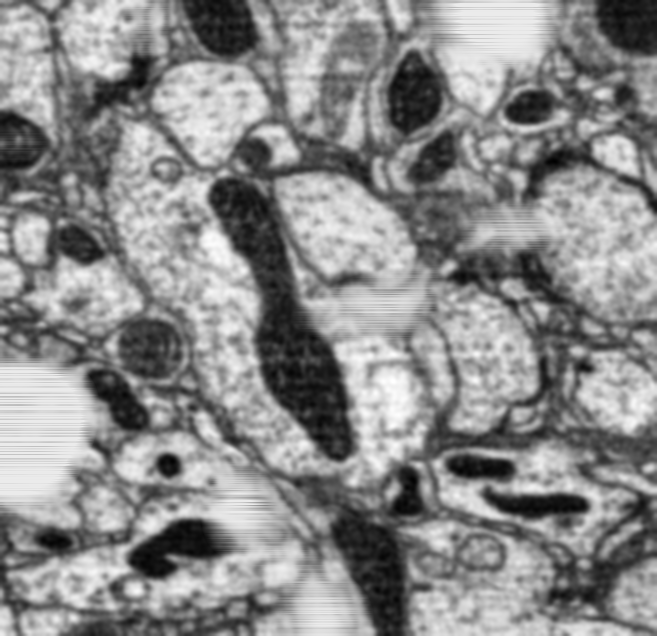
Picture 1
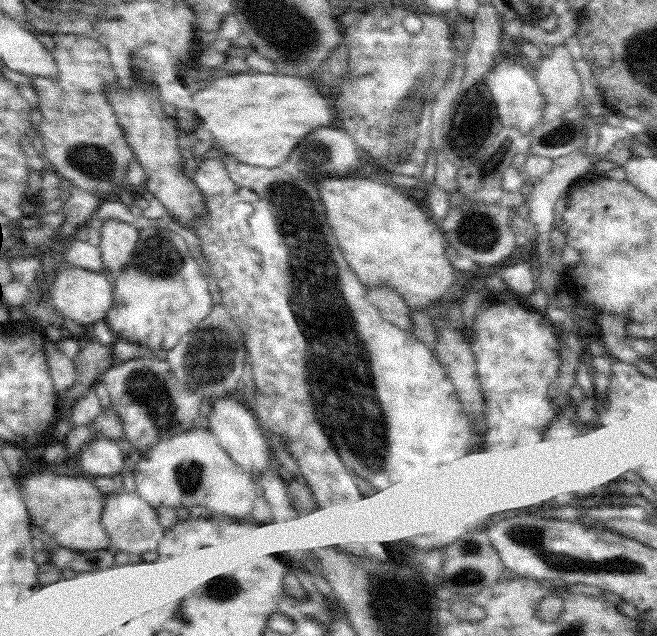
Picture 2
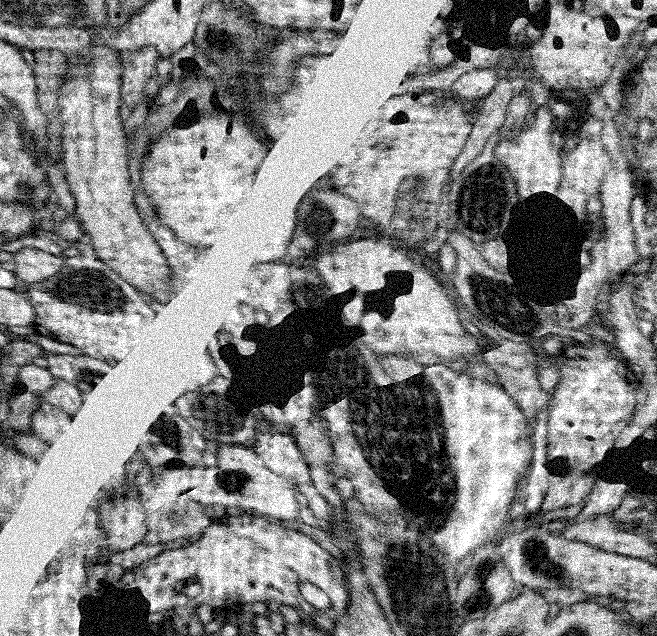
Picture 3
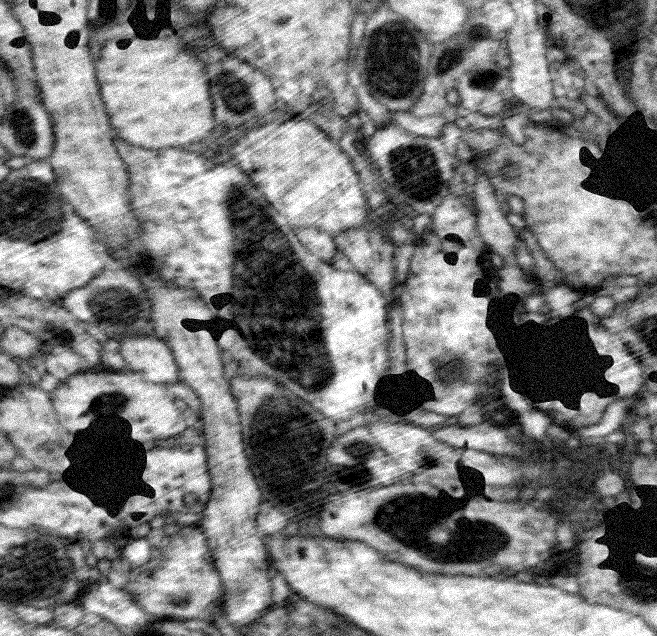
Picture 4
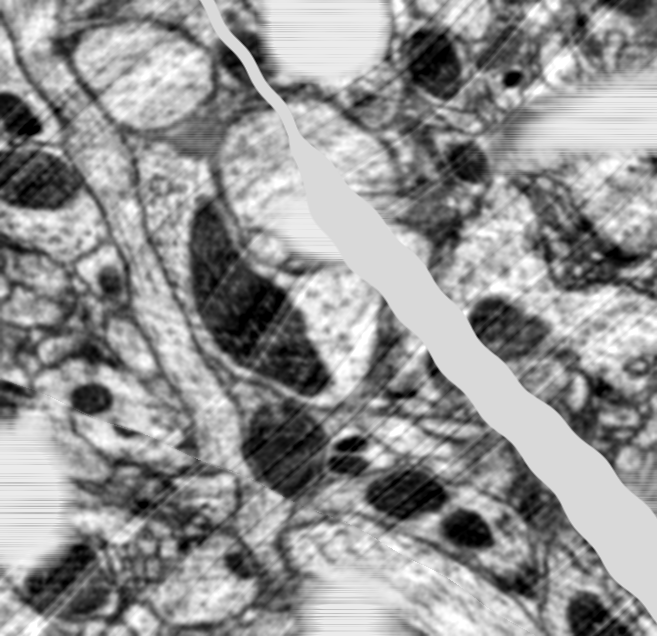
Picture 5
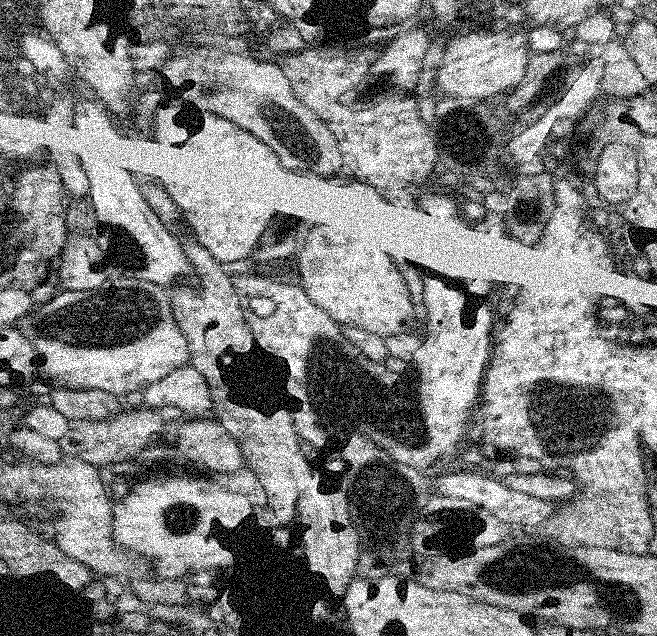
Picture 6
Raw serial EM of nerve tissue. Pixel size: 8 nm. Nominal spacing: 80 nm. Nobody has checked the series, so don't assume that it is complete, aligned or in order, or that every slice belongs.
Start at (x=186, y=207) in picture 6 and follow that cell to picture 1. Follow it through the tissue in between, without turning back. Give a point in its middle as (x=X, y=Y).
(x=207, y=105)

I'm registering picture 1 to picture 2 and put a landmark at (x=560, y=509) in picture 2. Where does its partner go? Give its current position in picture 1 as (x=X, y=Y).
(x=496, y=443)

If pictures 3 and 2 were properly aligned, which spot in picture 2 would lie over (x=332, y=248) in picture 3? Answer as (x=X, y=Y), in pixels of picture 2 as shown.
(x=327, y=171)

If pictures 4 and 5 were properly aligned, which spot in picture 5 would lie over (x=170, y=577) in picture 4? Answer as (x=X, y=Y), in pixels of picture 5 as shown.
(x=203, y=586)

